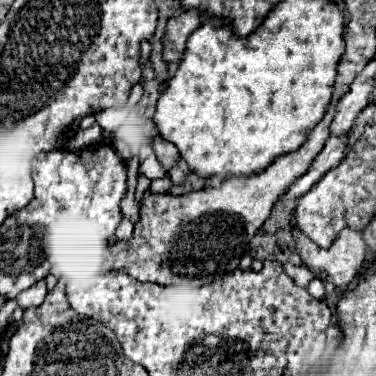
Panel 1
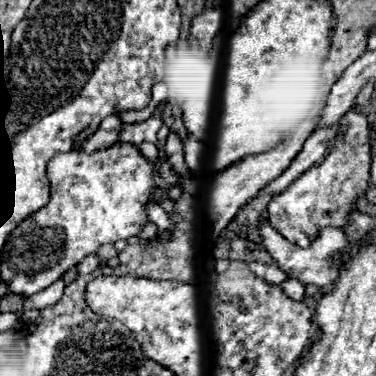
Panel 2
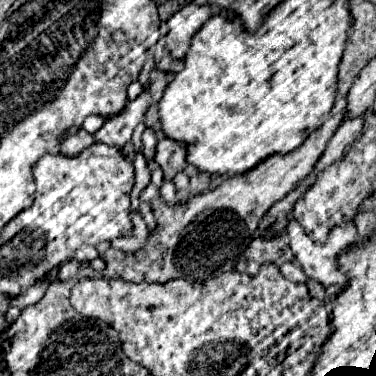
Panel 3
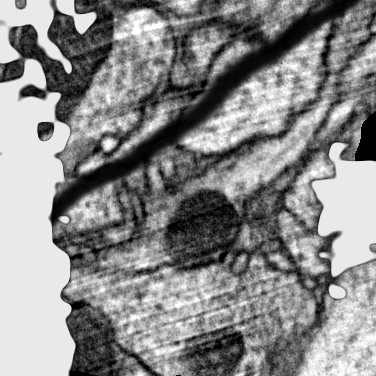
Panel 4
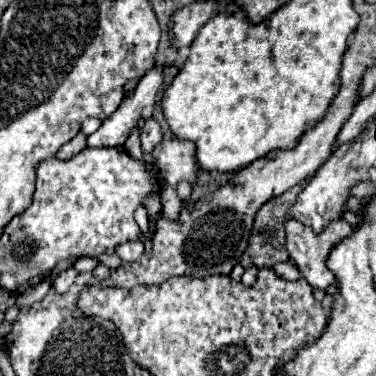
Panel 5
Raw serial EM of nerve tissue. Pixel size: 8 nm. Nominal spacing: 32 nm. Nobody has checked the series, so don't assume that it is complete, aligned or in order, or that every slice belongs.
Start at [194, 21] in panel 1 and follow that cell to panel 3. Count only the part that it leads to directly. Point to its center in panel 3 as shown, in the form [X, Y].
[187, 22]

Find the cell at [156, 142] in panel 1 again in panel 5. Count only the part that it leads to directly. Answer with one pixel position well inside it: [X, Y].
[176, 161]

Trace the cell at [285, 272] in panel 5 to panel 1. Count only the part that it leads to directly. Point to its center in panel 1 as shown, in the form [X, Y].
[301, 275]

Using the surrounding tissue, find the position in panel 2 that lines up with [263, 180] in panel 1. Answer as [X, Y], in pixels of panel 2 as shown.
[232, 180]

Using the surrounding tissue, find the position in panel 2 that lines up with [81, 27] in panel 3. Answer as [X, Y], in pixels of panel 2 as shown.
[102, 27]

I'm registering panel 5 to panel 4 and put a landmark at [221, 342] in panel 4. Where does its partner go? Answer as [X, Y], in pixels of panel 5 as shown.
[229, 351]

